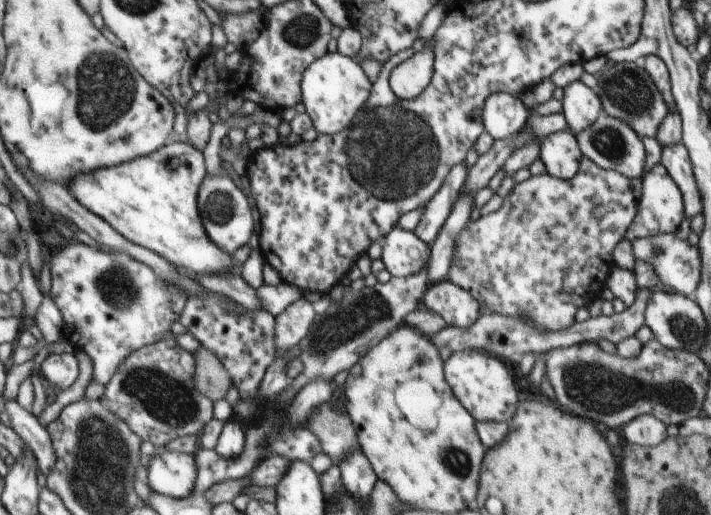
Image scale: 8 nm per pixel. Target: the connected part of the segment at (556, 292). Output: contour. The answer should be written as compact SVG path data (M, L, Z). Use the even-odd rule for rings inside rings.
M584 156L578 172L570 181L548 173L531 175L528 180L514 185L510 194L503 198L499 210L480 215L476 220L470 218L458 233L449 280L467 290L491 313L529 321L534 328L545 333L569 329L576 323L574 316L578 308L589 306L606 288L609 274L615 267L613 250L625 238L637 215L641 188L641 179L628 178L615 170L604 170Z

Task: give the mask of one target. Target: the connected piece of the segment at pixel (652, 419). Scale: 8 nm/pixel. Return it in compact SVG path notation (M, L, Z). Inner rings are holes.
M644 413L624 425L624 438L628 443L643 447L658 446L666 437L667 426L655 416Z

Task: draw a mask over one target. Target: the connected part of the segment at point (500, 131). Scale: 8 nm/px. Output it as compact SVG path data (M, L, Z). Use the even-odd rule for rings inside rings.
M499 92L485 100L482 122L494 140L502 140L518 134L527 123L530 113L520 97Z

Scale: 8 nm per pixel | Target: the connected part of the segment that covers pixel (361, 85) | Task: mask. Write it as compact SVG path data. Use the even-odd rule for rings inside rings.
M338 51L327 52L315 60L303 72L301 80L302 102L312 119L313 127L323 135L335 135L347 130L353 118L368 105L372 85L361 64Z

